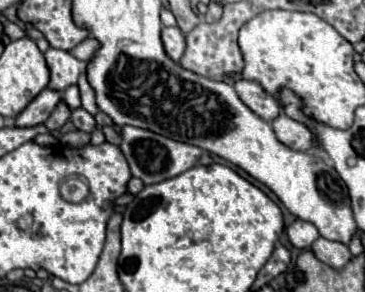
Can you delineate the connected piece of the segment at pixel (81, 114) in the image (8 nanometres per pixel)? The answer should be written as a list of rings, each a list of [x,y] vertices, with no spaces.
[[[76,108],[72,110],[72,116],[70,116],[72,124],[78,128],[78,130],[84,130],[84,132],[92,132],[96,122],[94,122],[94,116],[88,114],[84,108]]]

